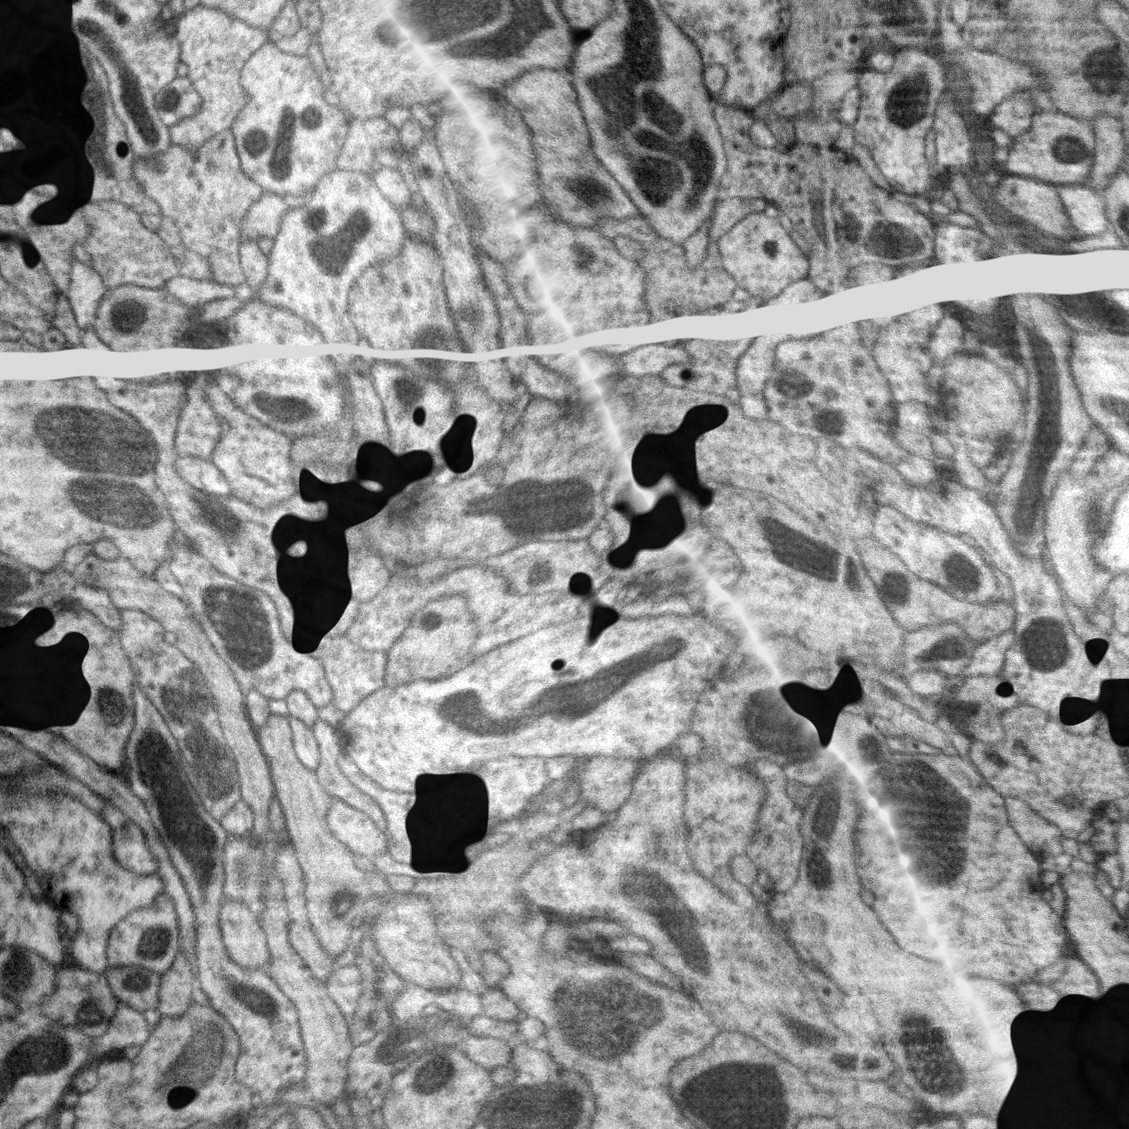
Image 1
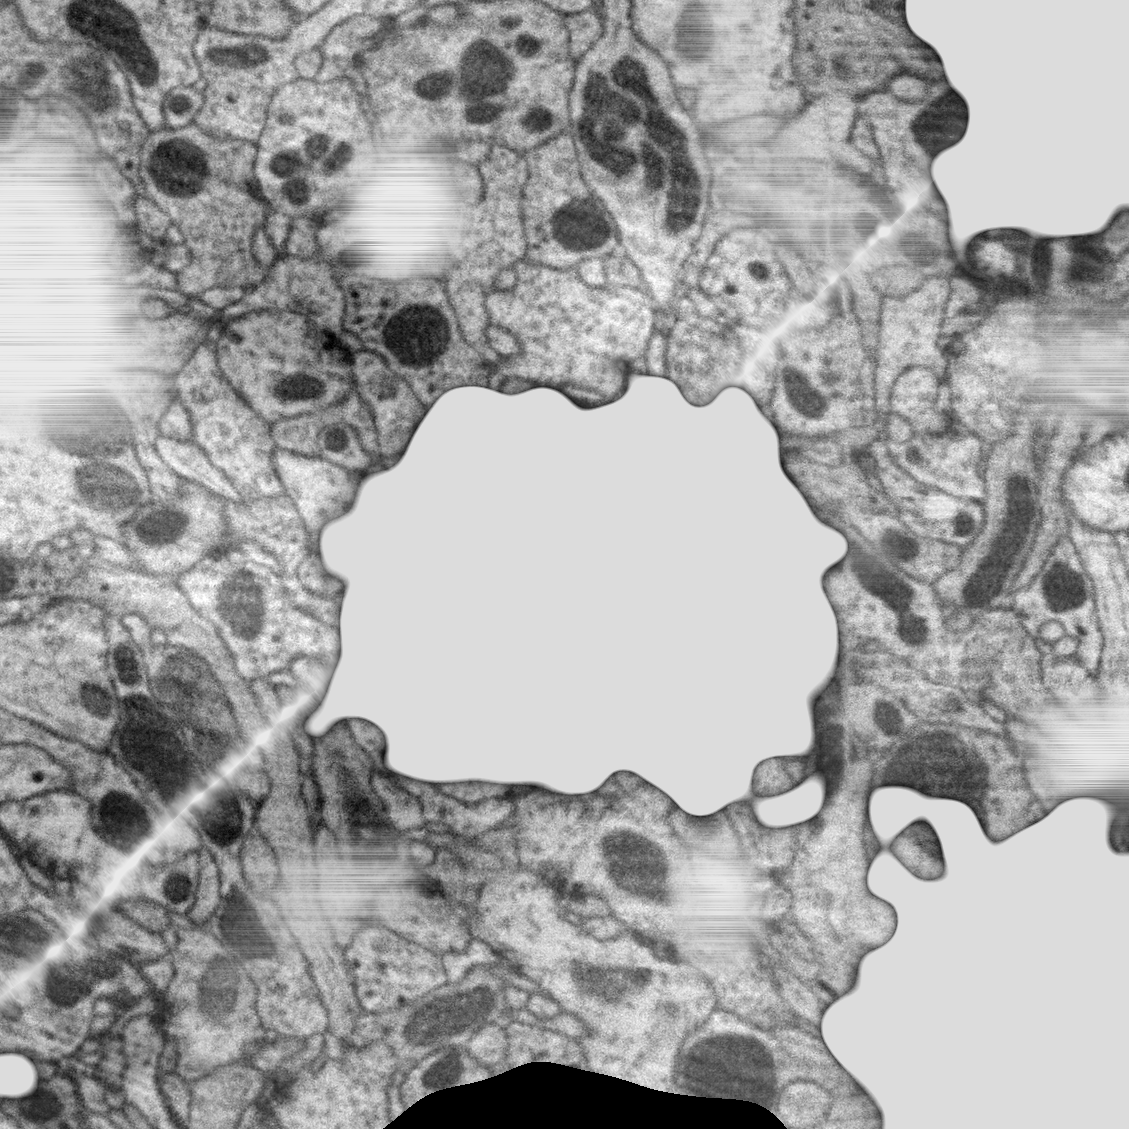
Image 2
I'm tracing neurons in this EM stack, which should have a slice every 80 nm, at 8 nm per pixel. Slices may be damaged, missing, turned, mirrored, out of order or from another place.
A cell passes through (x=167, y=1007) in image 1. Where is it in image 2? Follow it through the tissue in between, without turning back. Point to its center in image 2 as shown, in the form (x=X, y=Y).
(x=207, y=899)

